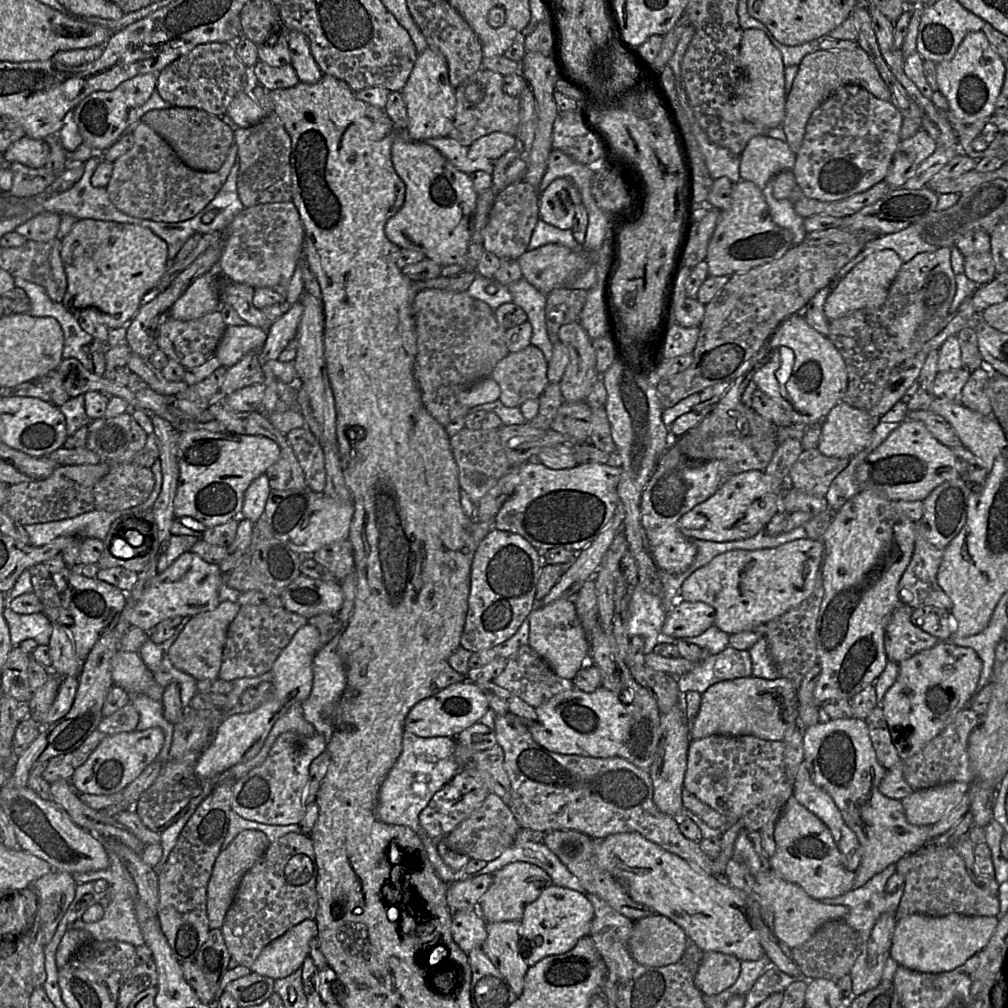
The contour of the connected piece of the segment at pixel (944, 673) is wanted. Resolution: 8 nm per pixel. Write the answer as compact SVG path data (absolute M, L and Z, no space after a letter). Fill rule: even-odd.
M939 642L899 663L896 681L879 705L901 760L919 752L973 698L982 667L974 649L950 642Z

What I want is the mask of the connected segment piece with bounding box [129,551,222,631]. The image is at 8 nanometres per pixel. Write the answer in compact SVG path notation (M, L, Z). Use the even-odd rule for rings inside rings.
M191 551L183 553L165 571L157 573L147 584L130 610L130 626L149 631L170 617L192 617L216 609L222 603L219 600L221 576L218 565L206 562Z

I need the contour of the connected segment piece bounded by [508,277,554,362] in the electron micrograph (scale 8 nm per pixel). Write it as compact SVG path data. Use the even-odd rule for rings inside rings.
M523 277L508 286L512 303L521 307L532 325L531 345L539 348L549 362L553 353L553 343L547 333L545 307L547 295L534 288Z

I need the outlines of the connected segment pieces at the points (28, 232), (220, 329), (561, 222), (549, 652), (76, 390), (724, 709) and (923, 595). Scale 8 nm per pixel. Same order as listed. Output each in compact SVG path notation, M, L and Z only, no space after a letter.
M55 212L40 213L14 230L27 240L48 242L60 238L61 214Z
M218 309L187 321L165 317L157 331L157 348L162 350L170 360L182 364L186 369L200 366L214 357L226 327L227 325Z
M562 177L550 182L538 196L540 219L560 229L571 229L581 193L572 179Z
M572 598L537 606L528 616L528 645L535 650L561 678L572 680L590 660L590 644L576 614Z
M75 358L63 359L56 372L70 397L76 398L86 392L96 391L122 398L131 408L136 408L136 397L132 391L119 383L91 373Z
M749 676L711 685L701 694L699 711L691 723L691 739L711 735L755 736L782 741L790 725L798 723L799 701L794 683L779 677L774 680Z
M923 522L916 523L915 538L915 549L911 561L897 587L899 602L913 609L934 606L950 611L953 603L937 582L937 573L944 554L943 549L936 548L926 540L926 525Z

